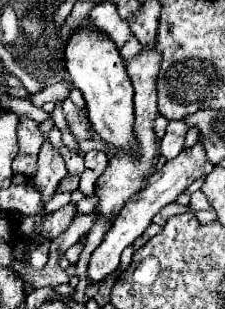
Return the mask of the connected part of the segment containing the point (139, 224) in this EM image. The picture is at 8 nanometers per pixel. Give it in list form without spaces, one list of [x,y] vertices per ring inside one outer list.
[[[196,142],[192,148],[184,148],[182,154],[178,154],[176,158],[168,160],[160,170],[156,170],[152,176],[150,176],[150,182],[146,186],[146,190],[142,190],[142,194],[138,194],[138,198],[130,200],[122,212],[118,214],[118,218],[114,220],[114,226],[106,232],[102,244],[92,252],[92,258],[90,258],[90,264],[88,264],[88,276],[92,282],[98,282],[102,278],[106,278],[108,274],[112,274],[118,264],[120,264],[120,254],[126,246],[130,246],[138,236],[144,234],[144,230],[150,226],[154,214],[160,212],[162,206],[174,202],[178,198],[178,194],[182,194],[194,180],[206,176],[206,148],[202,142]]]

